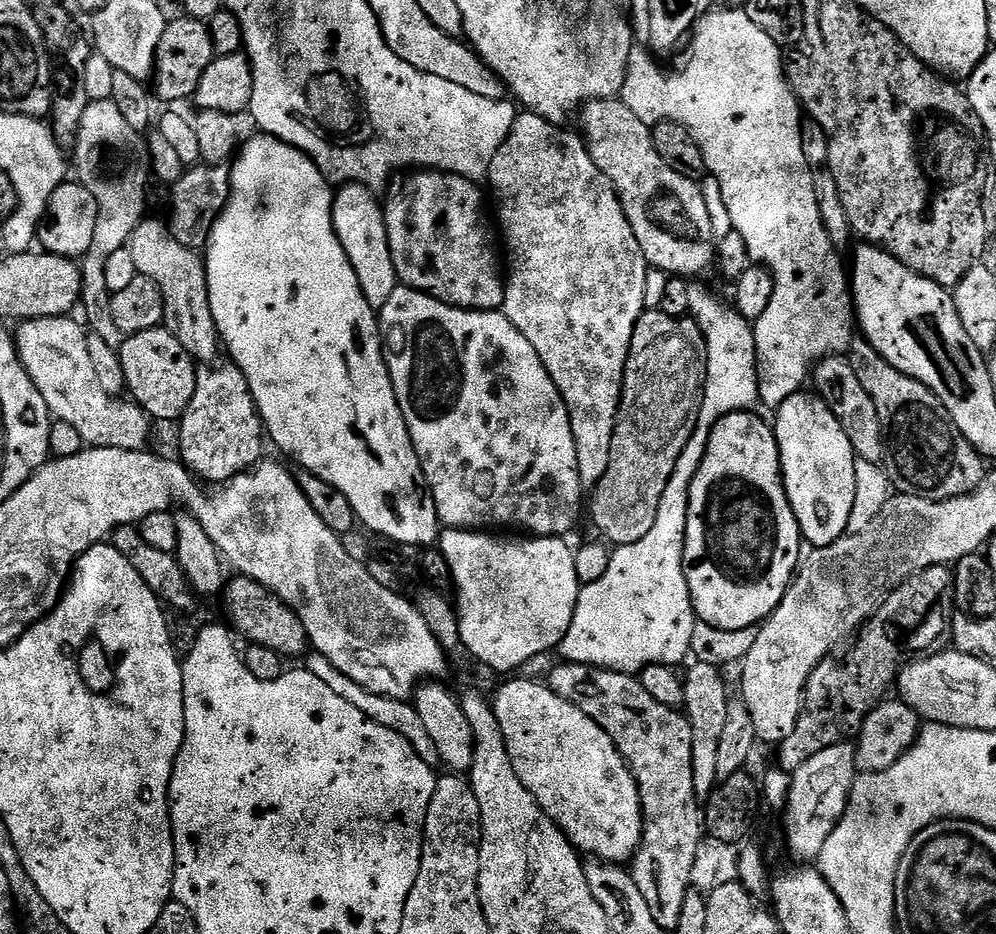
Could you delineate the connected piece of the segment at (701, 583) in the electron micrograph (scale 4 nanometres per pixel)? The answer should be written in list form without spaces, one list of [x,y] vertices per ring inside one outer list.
[[[748,410],[731,412],[715,421],[717,423],[716,429],[713,430],[712,438],[708,442],[708,450],[704,454],[704,461],[701,462],[700,469],[698,467],[695,469],[692,486],[688,491],[688,522],[684,542],[684,563],[688,574],[690,594],[692,595],[692,605],[699,622],[708,623],[718,631],[749,631],[767,620],[782,602],[782,598],[788,593],[788,588],[792,585],[798,572],[796,567],[800,564],[802,537],[796,515],[790,506],[788,495],[784,489],[784,477],[780,470],[780,448],[776,444],[776,433],[769,421],[767,424],[762,417],[751,416],[752,414]]]

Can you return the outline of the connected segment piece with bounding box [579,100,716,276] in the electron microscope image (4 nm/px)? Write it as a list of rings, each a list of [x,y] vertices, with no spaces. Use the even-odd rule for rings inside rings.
[[[611,100],[585,104],[579,116],[584,123],[582,139],[588,146],[594,166],[598,166],[601,174],[616,189],[616,195],[620,197],[620,204],[624,208],[626,218],[634,230],[634,238],[638,238],[638,246],[642,246],[649,265],[653,269],[661,268],[664,272],[673,272],[676,276],[696,276],[699,272],[706,271],[716,260],[716,244],[712,241],[714,221],[704,201],[701,185],[690,178],[682,178],[682,174],[670,170],[670,166],[662,162],[662,154],[658,154],[654,146],[652,128],[644,124],[642,118],[638,118],[638,114],[634,114],[634,110],[630,110],[624,103]],[[659,208],[676,208],[676,216],[680,220],[688,216],[692,237],[689,240],[683,240],[678,233],[671,232],[667,222],[660,220]]]

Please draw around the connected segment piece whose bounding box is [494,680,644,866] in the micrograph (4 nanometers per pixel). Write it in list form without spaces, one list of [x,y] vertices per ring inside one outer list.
[[[512,680],[504,684],[494,696],[496,721],[504,735],[514,774],[530,790],[538,806],[564,831],[573,848],[591,854],[601,862],[613,866],[623,865],[632,855],[641,851],[644,834],[644,816],[640,805],[640,790],[632,769],[596,722],[578,706],[566,702],[548,687],[547,683],[535,684],[532,680]]]

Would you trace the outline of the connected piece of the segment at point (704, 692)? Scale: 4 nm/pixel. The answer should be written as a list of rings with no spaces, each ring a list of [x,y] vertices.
[[[697,661],[688,671],[685,671],[684,681],[684,712],[691,722],[692,745],[694,746],[694,788],[697,800],[707,803],[712,793],[717,789],[718,743],[722,738],[723,727],[726,726],[726,706],[730,693],[715,665]]]

